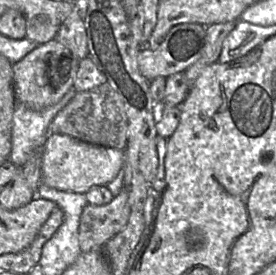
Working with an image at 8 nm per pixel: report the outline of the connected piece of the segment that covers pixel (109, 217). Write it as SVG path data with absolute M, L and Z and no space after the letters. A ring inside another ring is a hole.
M125 188L108 204L88 203L79 220L81 252L102 251L103 246L126 227L130 213L131 205Z

